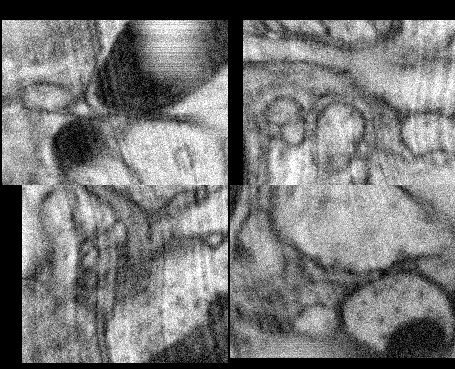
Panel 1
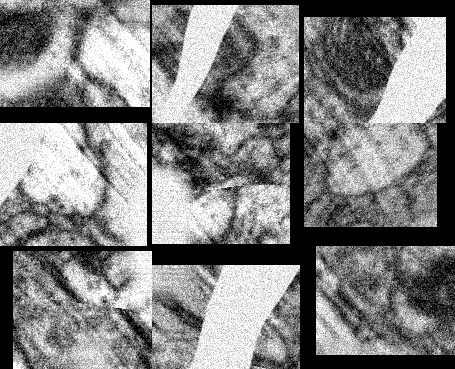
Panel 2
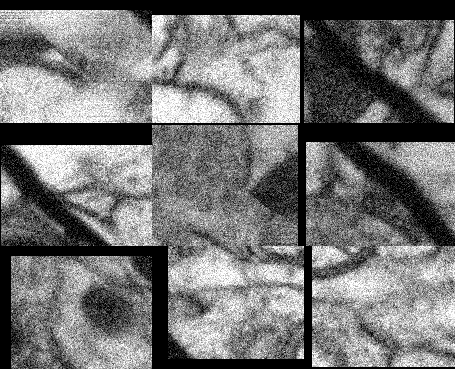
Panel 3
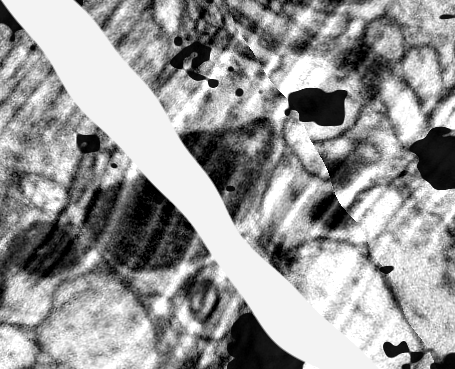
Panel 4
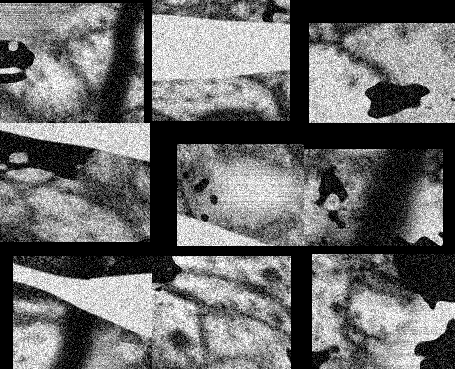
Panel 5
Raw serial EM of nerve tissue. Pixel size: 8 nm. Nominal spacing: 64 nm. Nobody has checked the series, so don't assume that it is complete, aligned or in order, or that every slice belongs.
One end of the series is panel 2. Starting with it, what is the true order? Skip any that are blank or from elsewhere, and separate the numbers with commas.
2, 5, 3, 1, 4

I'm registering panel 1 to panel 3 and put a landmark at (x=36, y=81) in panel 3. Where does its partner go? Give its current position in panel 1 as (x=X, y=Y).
(x=163, y=133)

